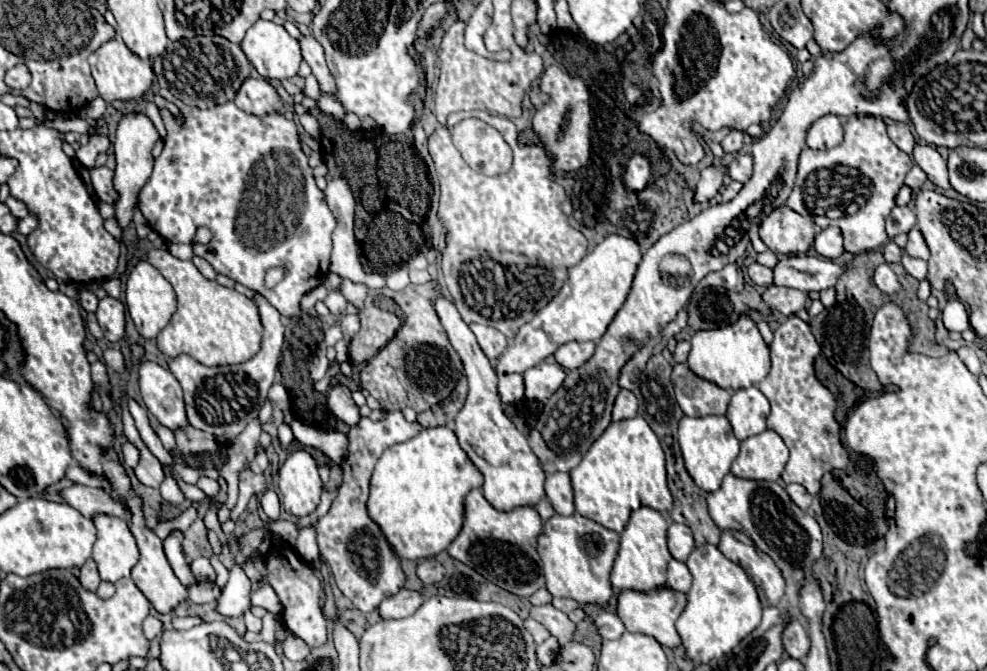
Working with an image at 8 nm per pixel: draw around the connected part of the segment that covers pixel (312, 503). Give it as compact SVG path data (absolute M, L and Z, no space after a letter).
M293 451L287 455L283 467L279 467L279 491L283 495L283 509L295 517L305 517L315 511L321 497L321 479L313 457L307 451Z

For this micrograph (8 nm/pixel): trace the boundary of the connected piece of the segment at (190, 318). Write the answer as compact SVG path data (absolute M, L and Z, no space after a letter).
M153 249L147 253L147 261L171 283L177 293L177 311L173 313L167 327L157 335L157 347L167 357L187 353L203 365L235 365L251 359L261 347L263 325L257 313L257 305L227 289L217 281L205 279L191 261L181 261L169 251Z

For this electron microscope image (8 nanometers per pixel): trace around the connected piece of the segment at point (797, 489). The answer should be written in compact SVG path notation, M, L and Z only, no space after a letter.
M791 483L791 485L787 485L785 489L787 489L789 497L791 497L791 499L793 499L793 501L795 501L795 503L797 503L797 505L803 509L803 511L805 511L805 509L811 505L811 499L813 499L813 497L807 493L807 489L805 489L803 485Z

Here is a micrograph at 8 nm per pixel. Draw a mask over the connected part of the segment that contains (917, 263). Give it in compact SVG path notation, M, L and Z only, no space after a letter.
M903 255L903 261L901 263L907 269L907 273L913 275L917 281L923 281L927 277L927 261L915 259L915 257L909 257L909 255Z

